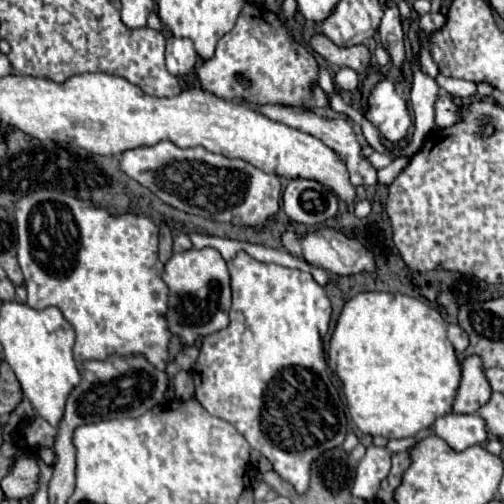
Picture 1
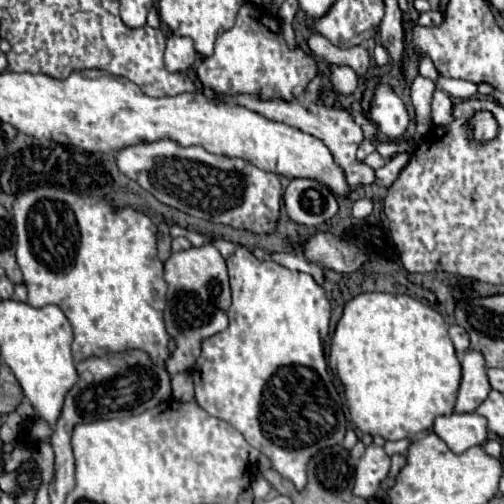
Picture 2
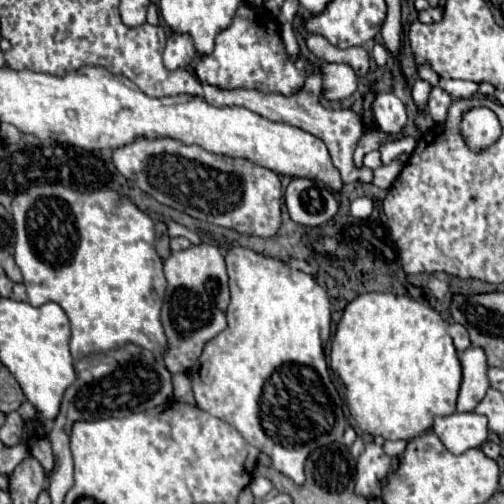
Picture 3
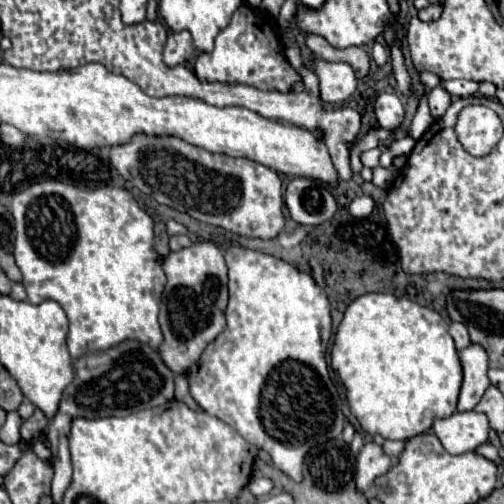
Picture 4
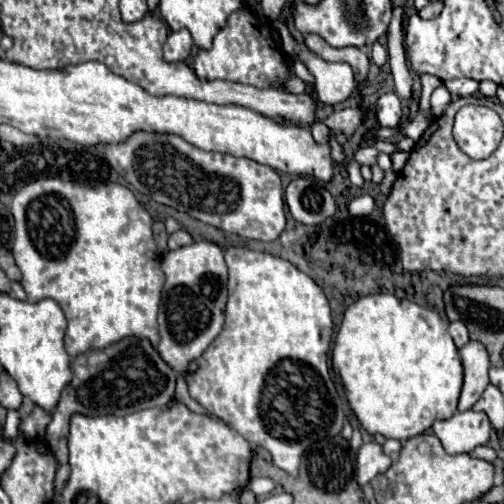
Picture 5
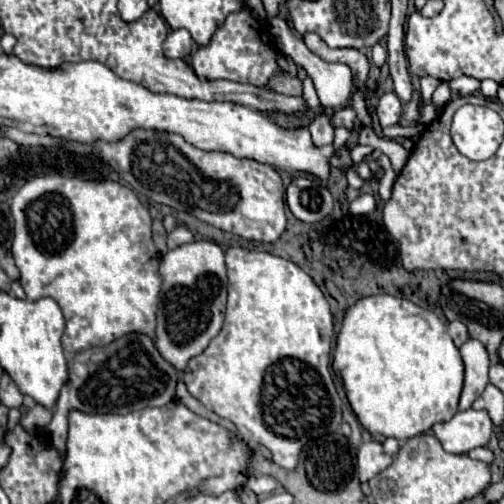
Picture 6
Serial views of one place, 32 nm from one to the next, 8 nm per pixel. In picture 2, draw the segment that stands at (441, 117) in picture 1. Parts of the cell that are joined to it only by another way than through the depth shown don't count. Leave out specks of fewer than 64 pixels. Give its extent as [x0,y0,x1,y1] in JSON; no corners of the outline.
[432,90,452,126]

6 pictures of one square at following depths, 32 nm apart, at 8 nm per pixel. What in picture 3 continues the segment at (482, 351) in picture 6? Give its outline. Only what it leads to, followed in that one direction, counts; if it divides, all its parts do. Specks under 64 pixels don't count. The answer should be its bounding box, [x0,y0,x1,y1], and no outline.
[458,348,490,412]

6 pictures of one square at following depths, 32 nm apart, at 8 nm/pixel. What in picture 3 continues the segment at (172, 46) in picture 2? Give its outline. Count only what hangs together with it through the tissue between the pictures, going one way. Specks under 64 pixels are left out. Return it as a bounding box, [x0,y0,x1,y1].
[164,34,196,70]

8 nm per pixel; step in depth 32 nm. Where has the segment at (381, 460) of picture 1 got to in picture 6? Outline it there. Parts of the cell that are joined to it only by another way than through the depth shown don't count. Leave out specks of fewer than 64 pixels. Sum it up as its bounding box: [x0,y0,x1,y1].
[358,440,392,482]

